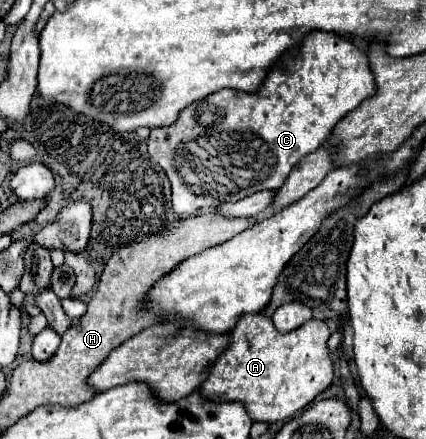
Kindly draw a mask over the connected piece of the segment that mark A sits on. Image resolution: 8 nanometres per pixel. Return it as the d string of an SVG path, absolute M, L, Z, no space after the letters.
M249 313L241 315L227 335L229 345L201 385L201 397L209 401L239 401L245 405L251 421L287 421L333 381L333 361L327 351L331 333L325 321L311 319L291 333L279 333L271 319Z

